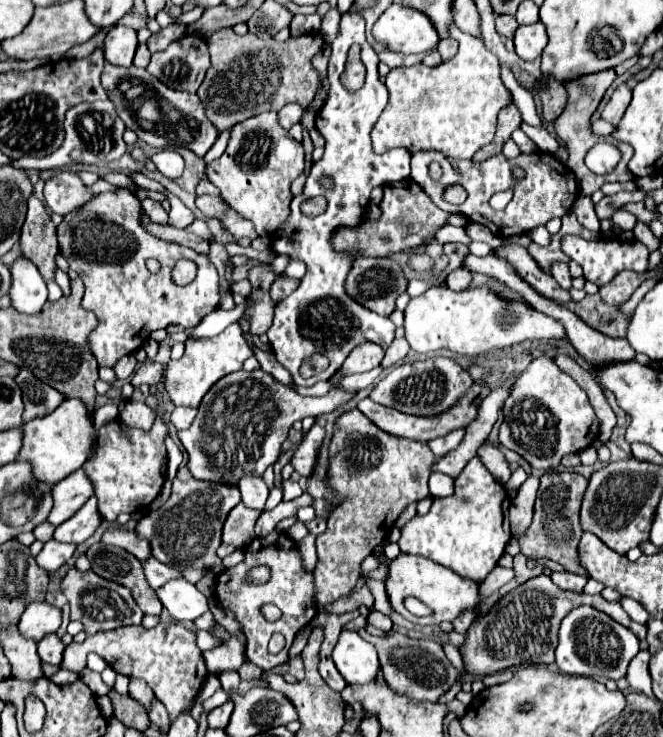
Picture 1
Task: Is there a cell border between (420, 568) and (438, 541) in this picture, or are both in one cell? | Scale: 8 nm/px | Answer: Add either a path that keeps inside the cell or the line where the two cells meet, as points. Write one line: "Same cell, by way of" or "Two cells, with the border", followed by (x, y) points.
Two cells, with the border (402, 553), (421, 555), (439, 563), (441, 566), (452, 569), (452, 571), (461, 575), (461, 578), (472, 579), (473, 582), (480, 584)

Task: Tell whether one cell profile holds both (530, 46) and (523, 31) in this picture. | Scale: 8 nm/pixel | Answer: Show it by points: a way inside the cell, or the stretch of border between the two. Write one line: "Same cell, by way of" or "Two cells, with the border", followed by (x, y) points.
Same cell, by way of (530, 39)

